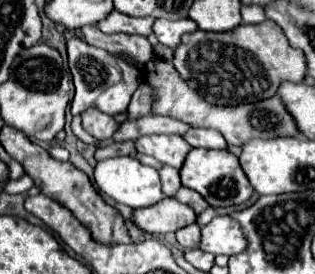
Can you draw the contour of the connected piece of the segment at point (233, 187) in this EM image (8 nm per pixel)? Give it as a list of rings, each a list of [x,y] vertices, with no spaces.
[[[192,149],[180,169],[182,185],[198,191],[212,207],[230,207],[248,201],[254,193],[248,177],[244,175],[238,157],[230,151],[216,151],[216,149]]]

